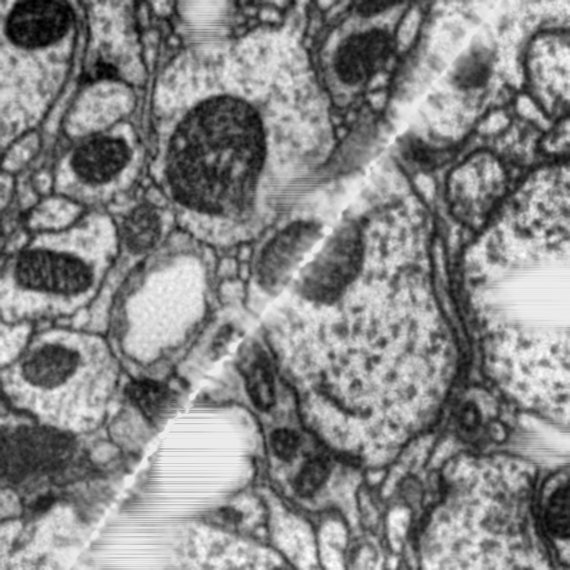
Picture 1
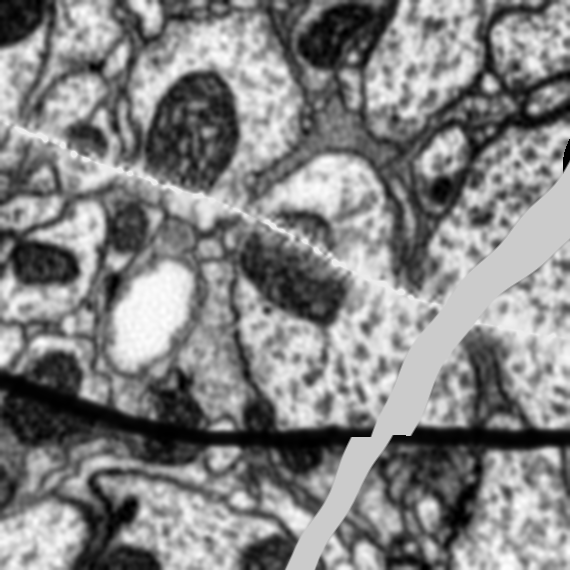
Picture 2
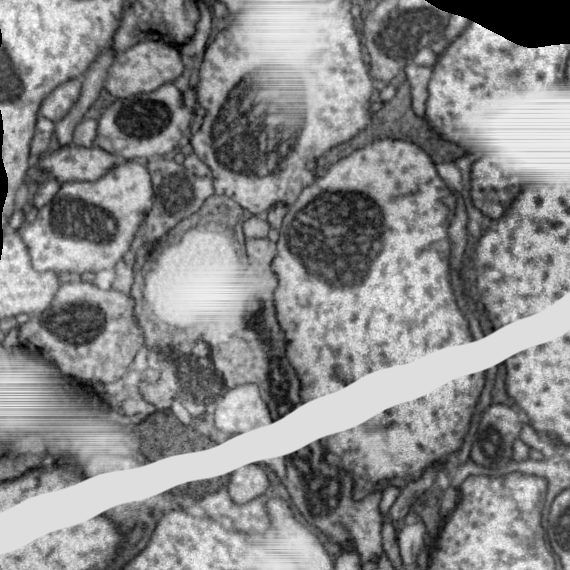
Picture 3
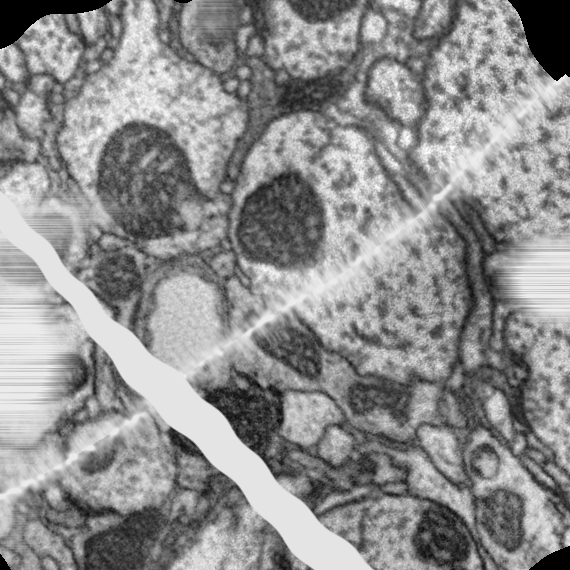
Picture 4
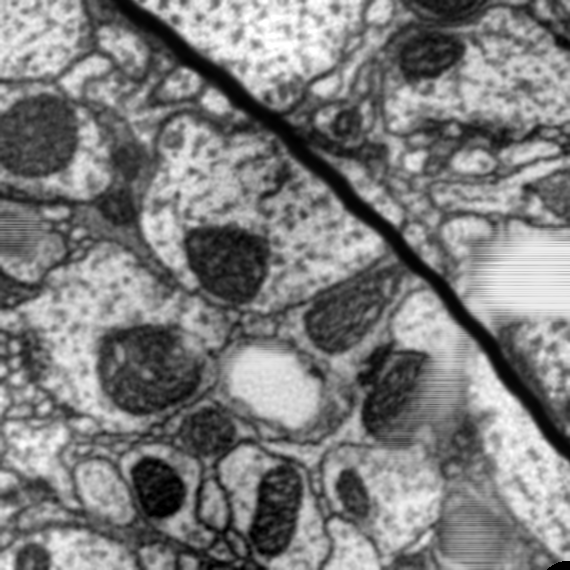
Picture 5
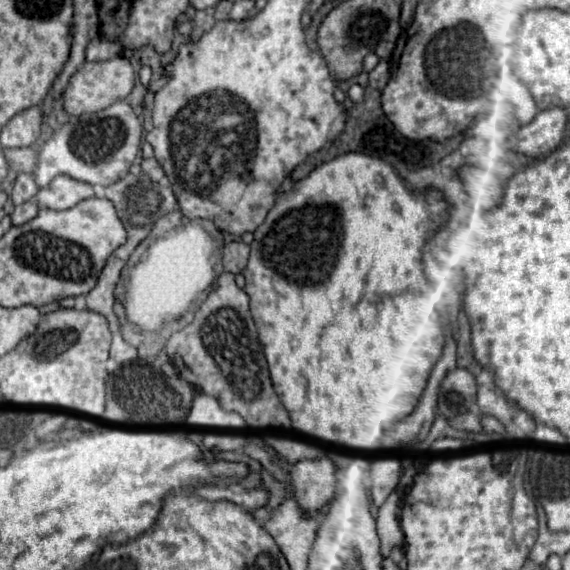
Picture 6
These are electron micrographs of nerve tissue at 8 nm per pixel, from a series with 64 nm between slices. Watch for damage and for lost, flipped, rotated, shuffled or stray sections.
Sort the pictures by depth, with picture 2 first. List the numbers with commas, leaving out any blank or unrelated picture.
2, 3, 1, 4, 6, 5

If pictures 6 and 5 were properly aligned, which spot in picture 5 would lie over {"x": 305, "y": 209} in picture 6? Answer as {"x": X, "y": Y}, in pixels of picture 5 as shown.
{"x": 199, "y": 267}

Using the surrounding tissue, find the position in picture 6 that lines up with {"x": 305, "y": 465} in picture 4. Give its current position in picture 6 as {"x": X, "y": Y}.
{"x": 181, "y": 443}

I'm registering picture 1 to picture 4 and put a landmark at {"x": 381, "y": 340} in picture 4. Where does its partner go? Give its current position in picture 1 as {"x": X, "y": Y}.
{"x": 342, "y": 397}

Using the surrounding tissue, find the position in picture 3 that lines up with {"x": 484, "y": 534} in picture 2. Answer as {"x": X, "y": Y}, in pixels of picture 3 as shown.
{"x": 454, "y": 565}

